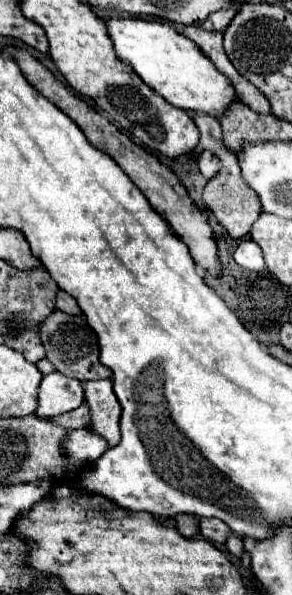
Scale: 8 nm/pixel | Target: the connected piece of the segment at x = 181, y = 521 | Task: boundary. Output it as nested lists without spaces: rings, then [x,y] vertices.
[[[180,514],[174,518],[176,520],[176,530],[182,534],[182,536],[196,536],[200,530],[196,530],[196,522],[198,522],[198,516],[192,516],[192,514]]]

